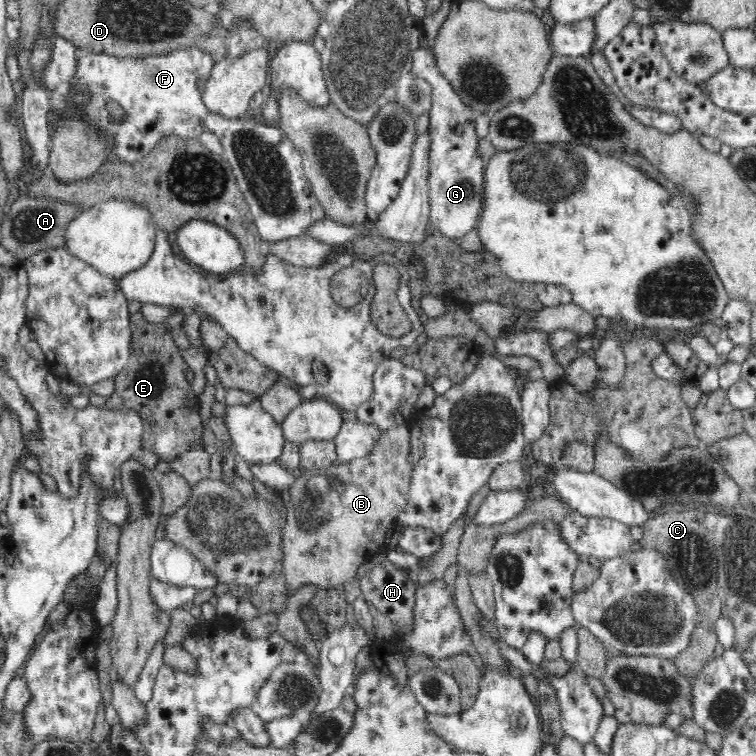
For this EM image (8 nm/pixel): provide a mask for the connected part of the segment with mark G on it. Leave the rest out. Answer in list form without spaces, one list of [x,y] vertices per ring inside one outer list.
[[[419,48],[413,55],[412,69],[414,76],[420,77],[428,81],[431,86],[432,100],[429,110],[429,130],[432,135],[432,150],[430,150],[430,174],[428,181],[428,197],[430,198],[428,226],[436,228],[448,238],[462,239],[463,236],[476,229],[480,214],[485,208],[486,203],[486,162],[480,157],[478,152],[478,144],[480,137],[476,135],[477,115],[470,105],[464,103],[464,99],[458,95],[456,89],[452,87],[450,80],[439,70],[437,66],[437,58],[432,48]]]

